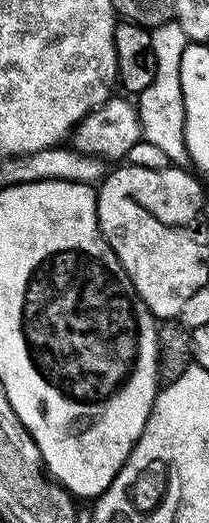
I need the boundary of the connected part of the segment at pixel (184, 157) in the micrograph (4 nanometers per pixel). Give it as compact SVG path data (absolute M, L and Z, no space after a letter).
M170 22L152 29L153 37L151 43L155 45L155 82L151 82L151 86L147 86L147 90L143 90L139 94L136 101L137 113L141 119L141 134L147 141L155 146L159 146L159 150L163 150L163 154L167 154L170 165L188 169L191 161L189 151L185 145L185 107L183 106L183 90L179 82L179 62L183 62L183 50L187 43L183 30L175 22Z

